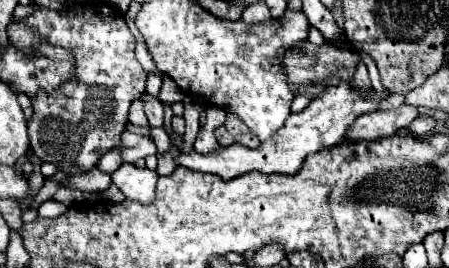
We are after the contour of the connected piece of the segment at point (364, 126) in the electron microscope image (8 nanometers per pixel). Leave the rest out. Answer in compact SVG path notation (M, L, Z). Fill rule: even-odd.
M403 104L395 110L377 110L371 114L363 114L349 128L347 140L373 140L379 136L391 136L397 130L409 126L417 118L417 108Z

